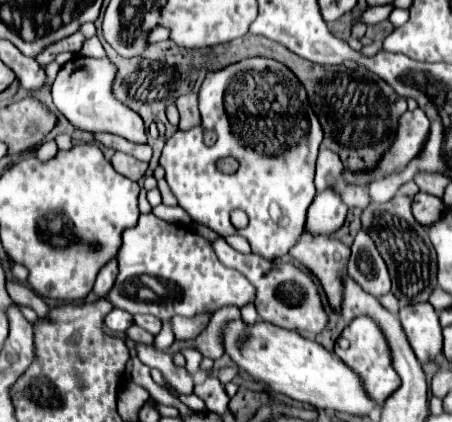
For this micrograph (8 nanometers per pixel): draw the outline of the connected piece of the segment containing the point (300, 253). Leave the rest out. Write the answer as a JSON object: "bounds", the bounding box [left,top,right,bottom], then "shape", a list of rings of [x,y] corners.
{"bounds":[288,234,350,314],"shape":[[[302,234],[298,244],[288,254],[320,280],[330,308],[342,314],[340,306],[344,296],[344,276],[350,248],[332,236]]]}

